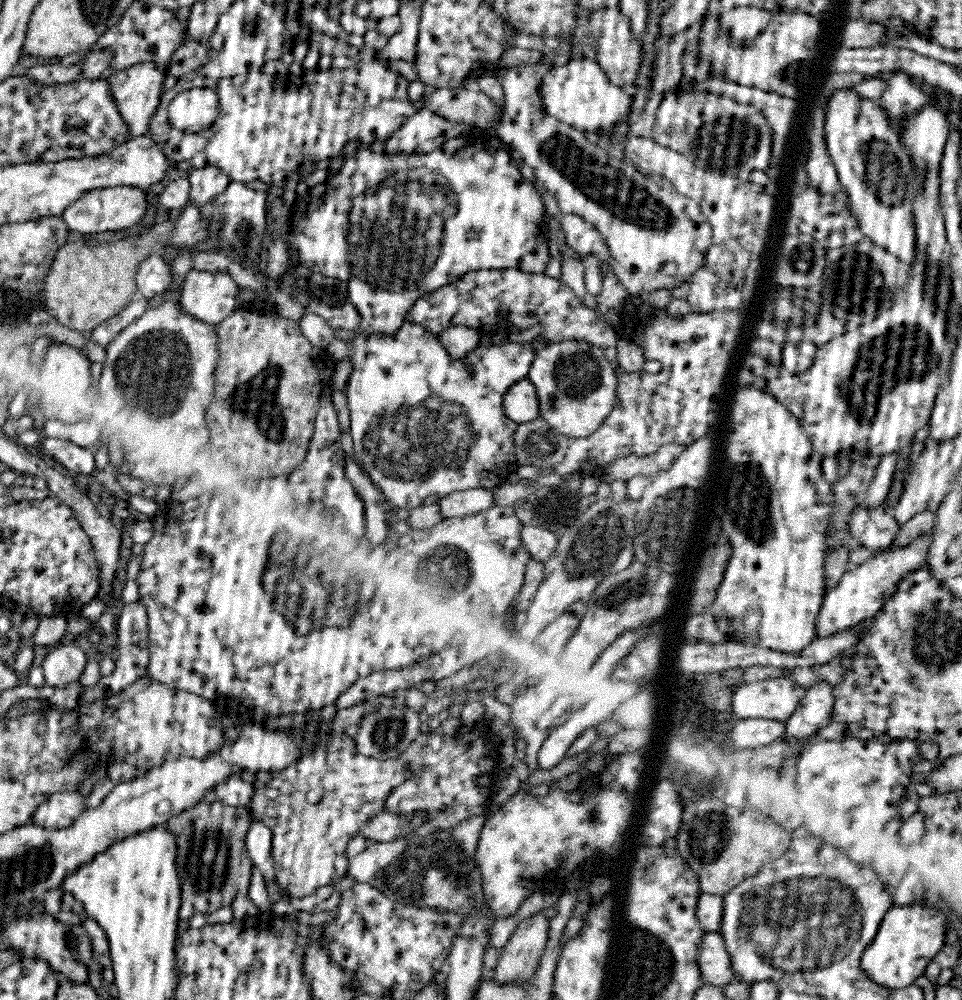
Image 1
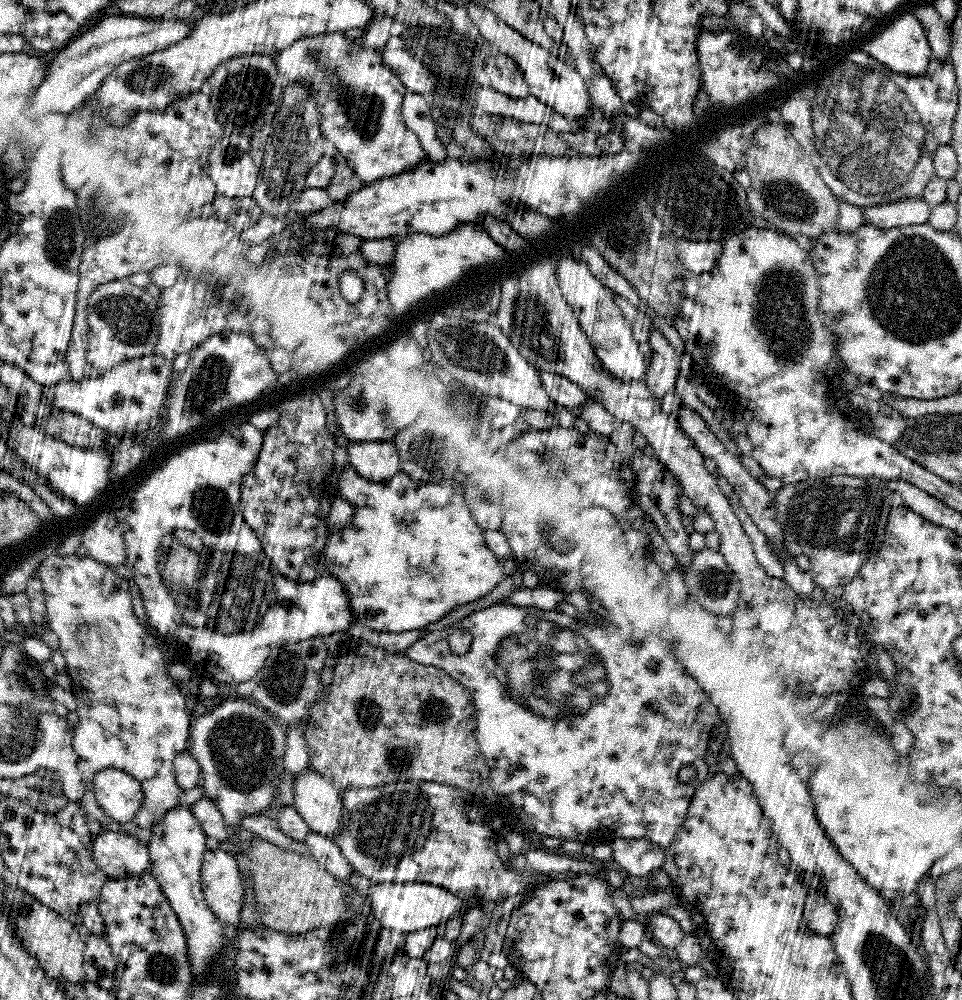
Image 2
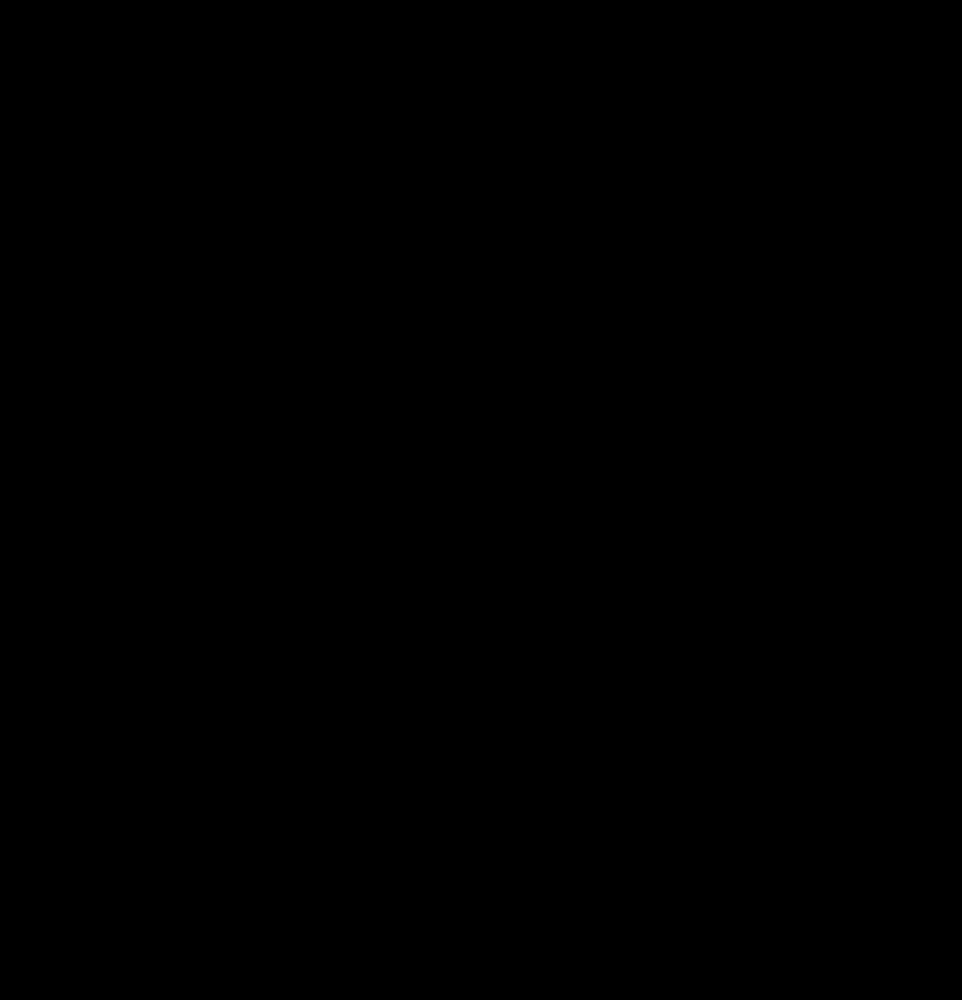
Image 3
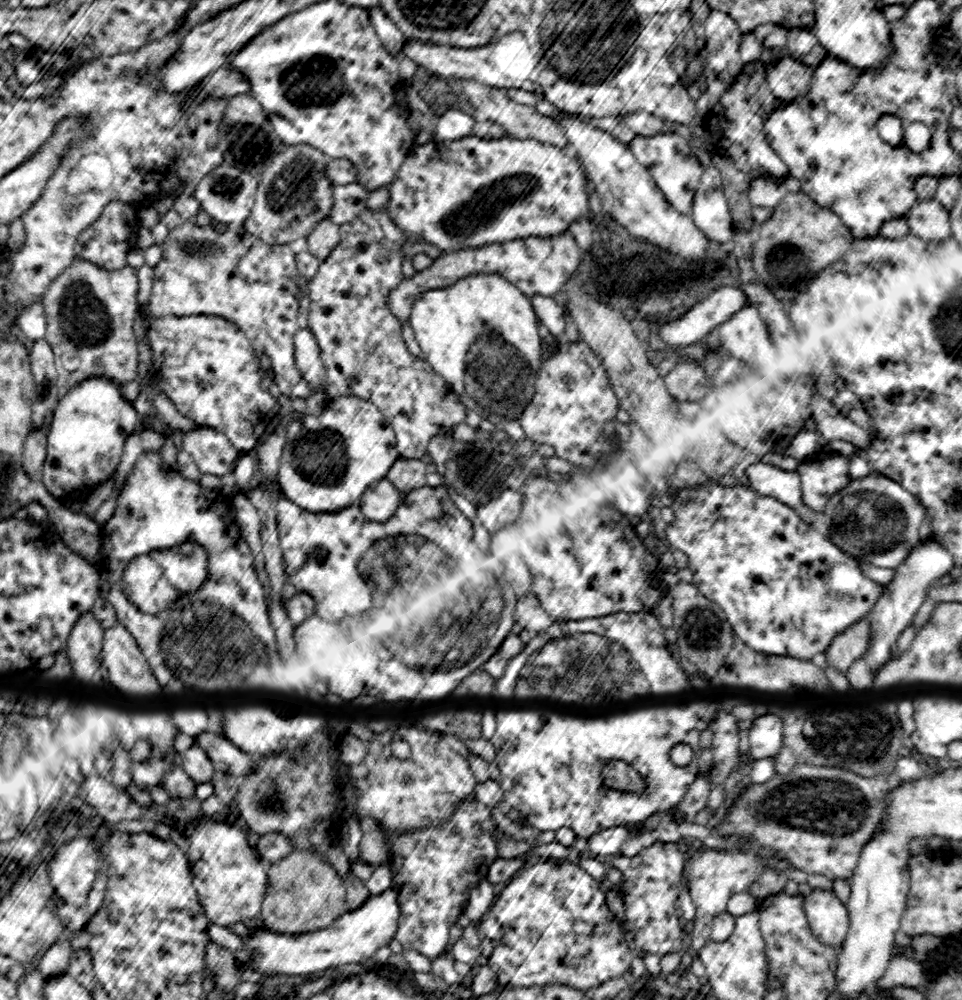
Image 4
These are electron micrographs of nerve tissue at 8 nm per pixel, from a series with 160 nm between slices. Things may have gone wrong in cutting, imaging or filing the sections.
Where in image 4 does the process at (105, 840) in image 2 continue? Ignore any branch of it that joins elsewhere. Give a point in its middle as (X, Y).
(73, 869)

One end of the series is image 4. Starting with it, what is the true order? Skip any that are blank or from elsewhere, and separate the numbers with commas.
4, 1, 2

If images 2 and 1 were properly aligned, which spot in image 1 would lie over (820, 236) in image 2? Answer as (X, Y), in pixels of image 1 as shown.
(683, 871)

